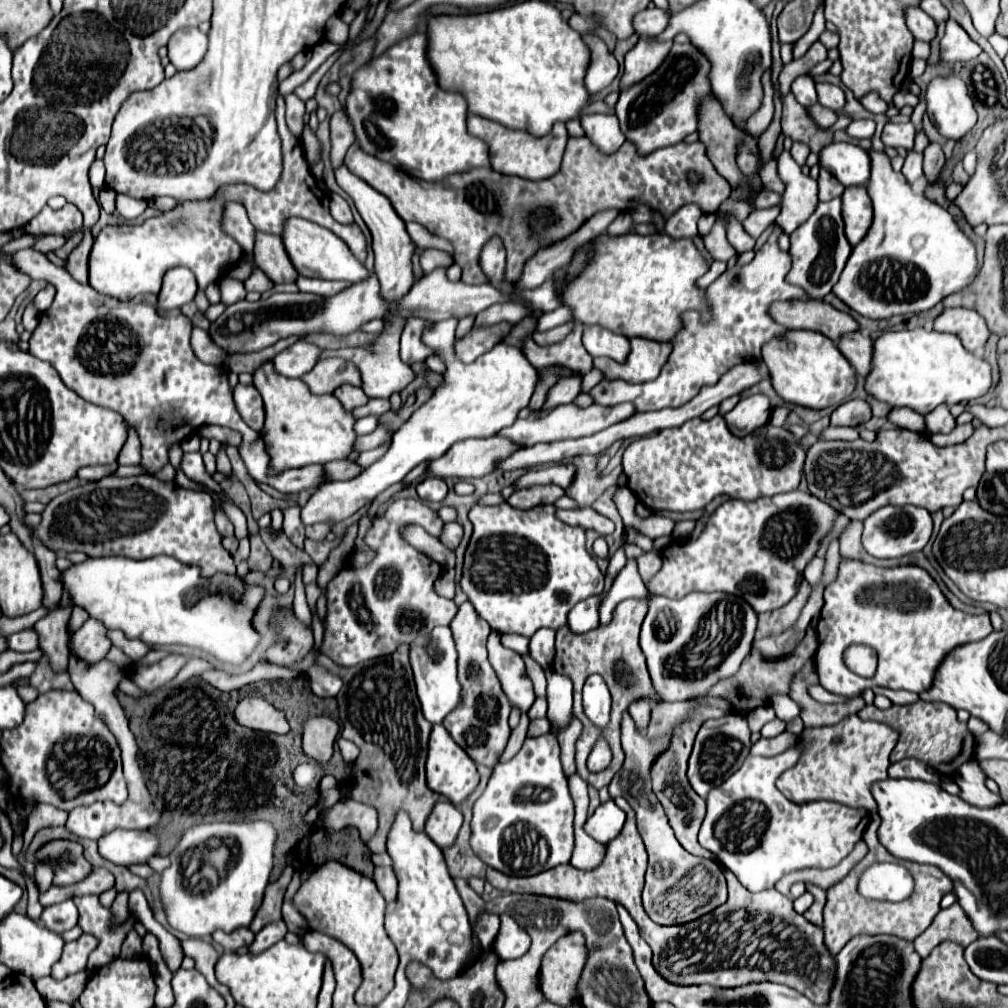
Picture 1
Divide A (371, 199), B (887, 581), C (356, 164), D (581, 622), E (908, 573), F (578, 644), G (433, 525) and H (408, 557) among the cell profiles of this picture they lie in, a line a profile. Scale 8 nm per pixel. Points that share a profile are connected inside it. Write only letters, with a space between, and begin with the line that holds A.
A
B E
C
D
F
G H

